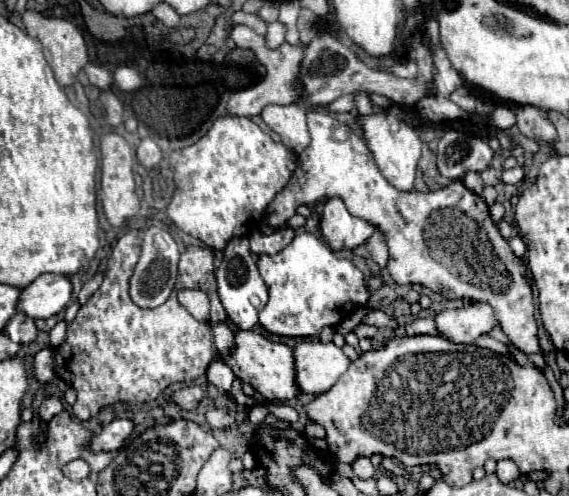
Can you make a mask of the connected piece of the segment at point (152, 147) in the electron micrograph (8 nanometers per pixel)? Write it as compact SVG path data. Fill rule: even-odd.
M144 137L136 149L136 157L144 169L152 169L162 161L162 151L156 141L152 141L150 137Z

